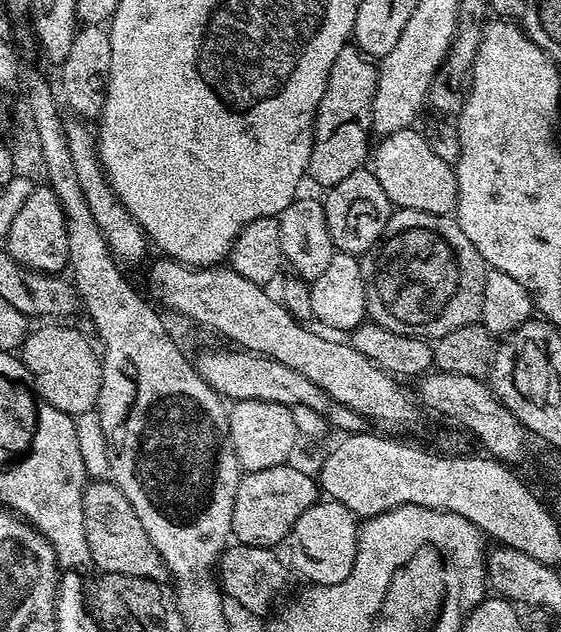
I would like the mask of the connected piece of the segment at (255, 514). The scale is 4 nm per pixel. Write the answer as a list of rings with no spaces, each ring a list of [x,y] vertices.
[[[288,463],[241,476],[231,525],[233,538],[242,545],[273,548],[287,540],[293,529],[288,525]]]

